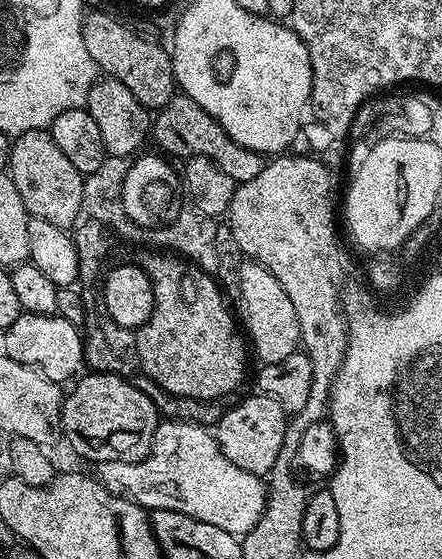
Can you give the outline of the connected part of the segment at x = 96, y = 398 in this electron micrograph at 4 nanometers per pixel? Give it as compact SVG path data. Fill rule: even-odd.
M87 373L73 384L71 391L63 398L60 431L70 442L70 447L78 455L91 459L95 465L103 463L135 463L152 449L154 434L160 422L158 410L140 389L134 387L129 378L113 373Z

